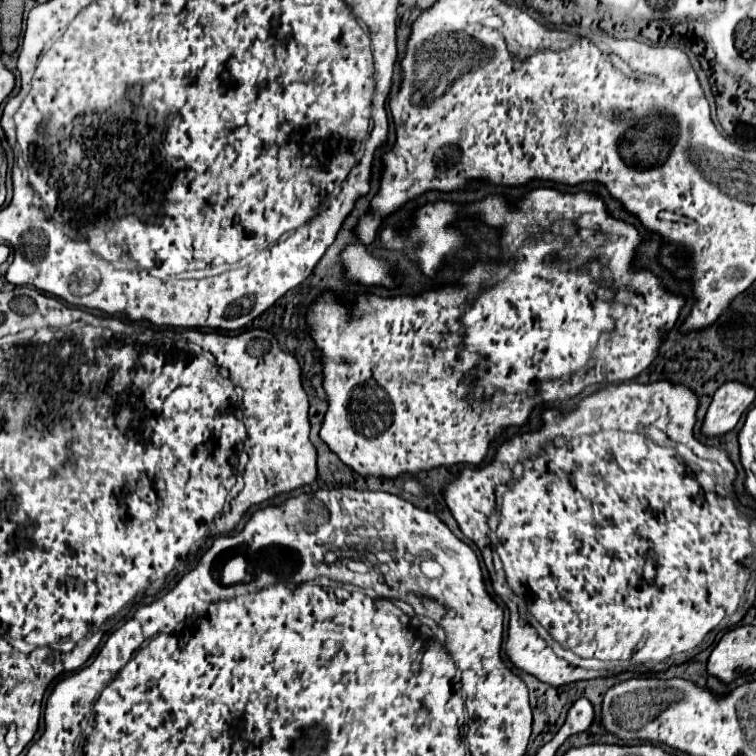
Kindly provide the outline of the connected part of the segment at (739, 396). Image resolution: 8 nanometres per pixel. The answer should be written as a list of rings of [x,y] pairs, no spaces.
[[[741,383],[721,385],[721,389],[717,389],[707,409],[707,415],[701,425],[701,433],[705,437],[725,435],[739,423],[741,415],[753,403],[753,399],[755,399],[755,389],[747,385]]]

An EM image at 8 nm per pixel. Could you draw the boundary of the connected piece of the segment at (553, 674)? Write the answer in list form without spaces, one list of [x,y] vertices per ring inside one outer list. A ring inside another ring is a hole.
[[[519,621],[519,625],[511,625],[509,627],[509,637],[507,637],[507,655],[509,659],[515,663],[515,667],[535,675],[537,679],[549,683],[549,685],[555,685],[555,687],[561,687],[561,685],[567,685],[567,683],[573,683],[573,681],[579,681],[579,679],[593,679],[593,677],[603,676],[606,671],[591,671],[591,669],[581,669],[581,667],[573,667],[571,663],[567,663],[565,659],[559,659],[553,649],[537,635],[537,631],[527,623],[527,621]]]

